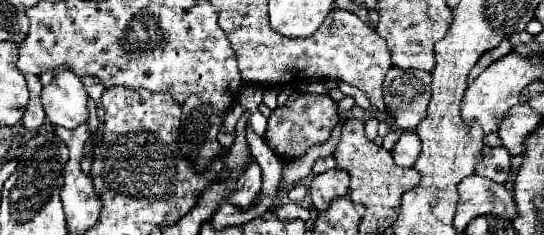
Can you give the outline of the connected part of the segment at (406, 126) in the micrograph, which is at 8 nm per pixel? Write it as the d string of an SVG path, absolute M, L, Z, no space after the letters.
M390 68L390 72L384 78L384 104L390 112L394 124L402 130L414 130L420 120L426 116L426 106L430 100L430 72L418 69L403 69L405 74L398 68Z

